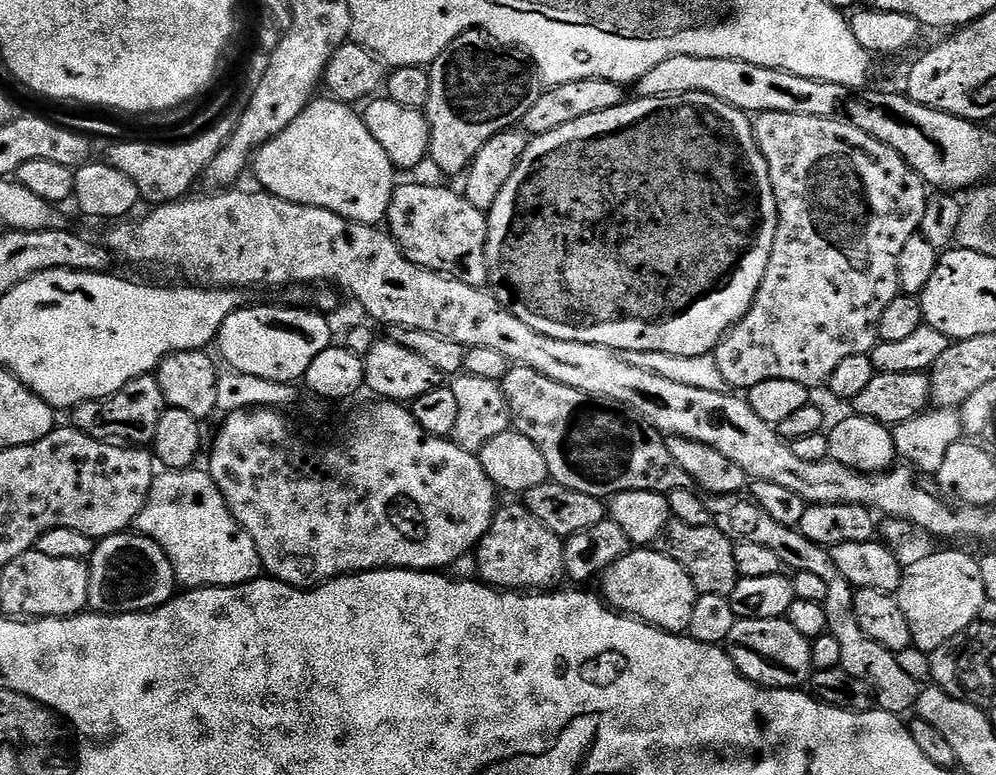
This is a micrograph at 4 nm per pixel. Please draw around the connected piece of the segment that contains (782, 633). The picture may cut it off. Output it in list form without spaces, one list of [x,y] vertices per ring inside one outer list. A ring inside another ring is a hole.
[[[787,618],[737,619],[726,641],[728,657],[745,678],[762,688],[795,688],[812,679],[812,641],[808,640]]]

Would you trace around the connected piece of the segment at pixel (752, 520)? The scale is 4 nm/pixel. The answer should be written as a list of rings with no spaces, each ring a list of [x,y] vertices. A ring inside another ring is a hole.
[[[730,493],[725,496],[713,495],[707,501],[708,509],[712,515],[712,524],[722,530],[734,542],[745,540],[746,542],[755,542],[758,546],[770,546],[782,558],[786,558],[786,564],[792,567],[796,572],[809,572],[818,574],[822,582],[826,582],[826,598],[823,605],[828,619],[827,635],[838,638],[842,649],[842,662],[840,667],[854,674],[854,678],[862,678],[866,686],[870,686],[873,696],[876,697],[877,705],[883,711],[893,714],[911,713],[916,706],[916,700],[920,697],[922,691],[921,685],[917,684],[910,674],[898,666],[898,658],[895,652],[886,650],[886,646],[878,646],[874,638],[870,638],[862,631],[862,626],[858,626],[858,618],[854,614],[854,602],[852,597],[854,589],[850,581],[842,578],[842,570],[834,566],[834,558],[831,551],[825,548],[823,544],[810,542],[800,533],[799,528],[782,526],[758,506],[758,502],[753,500],[751,495]]]

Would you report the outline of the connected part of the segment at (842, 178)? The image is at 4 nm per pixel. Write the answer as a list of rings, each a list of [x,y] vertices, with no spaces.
[[[762,112],[755,117],[752,129],[756,134],[762,154],[766,158],[766,166],[770,170],[770,182],[774,186],[774,198],[778,206],[778,230],[774,238],[774,250],[770,256],[770,266],[766,268],[766,278],[762,278],[762,286],[758,290],[758,294],[754,298],[754,302],[750,306],[750,310],[744,317],[734,325],[727,334],[720,339],[720,343],[714,349],[714,355],[718,366],[722,369],[722,376],[728,382],[728,388],[732,390],[747,390],[758,386],[758,382],[766,382],[770,378],[782,378],[786,382],[802,382],[802,386],[806,386],[810,390],[816,390],[816,387],[827,385],[828,379],[834,374],[834,370],[838,370],[838,365],[846,358],[850,358],[854,354],[868,354],[876,347],[878,343],[878,333],[880,330],[880,319],[882,318],[882,310],[886,310],[886,306],[890,306],[890,302],[894,302],[894,298],[901,295],[900,283],[898,282],[898,254],[902,254],[902,246],[906,246],[907,240],[920,232],[920,223],[926,214],[926,206],[928,205],[928,197],[930,195],[929,185],[924,183],[919,173],[911,168],[905,160],[902,159],[895,150],[890,146],[886,146],[882,142],[878,142],[878,138],[874,138],[870,134],[866,134],[866,130],[858,130],[858,126],[849,124],[847,119],[837,118],[834,116],[811,116],[810,114],[788,114],[786,112]]]

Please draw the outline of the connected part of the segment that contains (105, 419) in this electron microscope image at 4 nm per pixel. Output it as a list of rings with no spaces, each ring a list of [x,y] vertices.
[[[149,374],[126,382],[122,390],[107,396],[105,400],[88,400],[85,404],[77,404],[71,416],[79,431],[99,440],[123,442],[129,446],[148,446],[156,439],[158,422],[162,422],[165,407],[162,386],[158,386],[155,375]]]

